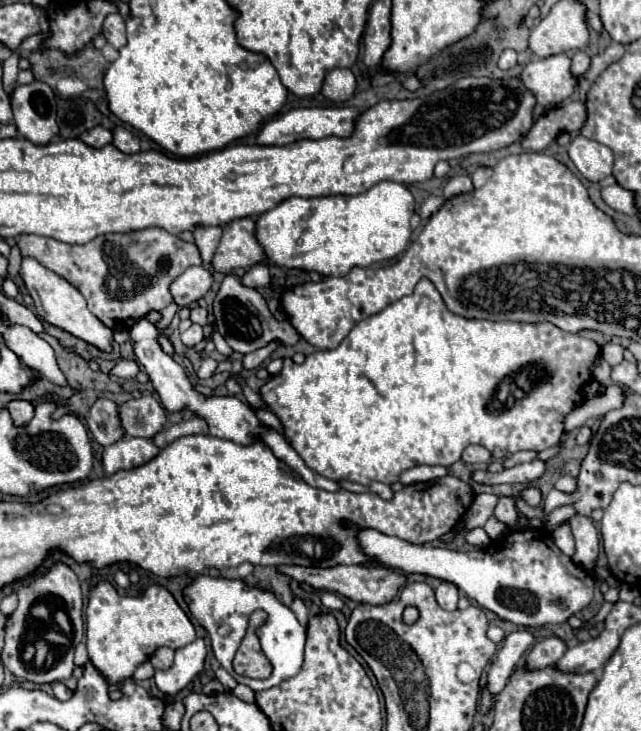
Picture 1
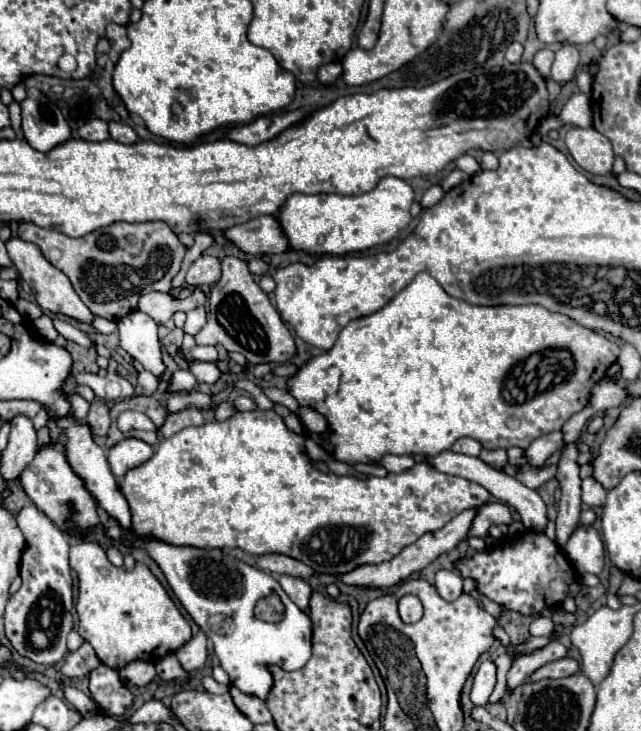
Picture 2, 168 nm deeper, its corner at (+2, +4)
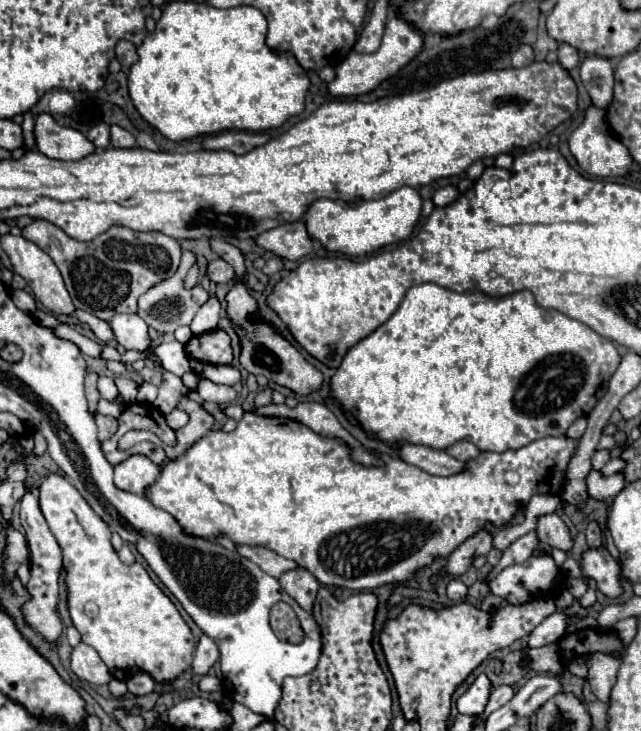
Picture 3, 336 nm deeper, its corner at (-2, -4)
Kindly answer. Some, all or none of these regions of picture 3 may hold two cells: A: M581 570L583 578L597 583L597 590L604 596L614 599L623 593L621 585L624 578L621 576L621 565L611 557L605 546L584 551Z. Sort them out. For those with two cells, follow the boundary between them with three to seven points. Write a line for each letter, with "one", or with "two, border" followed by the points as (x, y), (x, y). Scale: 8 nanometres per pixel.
A: one

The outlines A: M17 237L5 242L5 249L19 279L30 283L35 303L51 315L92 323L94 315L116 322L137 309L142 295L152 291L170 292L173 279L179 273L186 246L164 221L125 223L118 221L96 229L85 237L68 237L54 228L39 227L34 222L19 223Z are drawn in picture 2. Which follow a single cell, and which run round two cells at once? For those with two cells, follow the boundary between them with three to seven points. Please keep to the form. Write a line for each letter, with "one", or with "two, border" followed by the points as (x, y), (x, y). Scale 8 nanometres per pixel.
A: two, border (17, 237), (33, 242), (41, 250), (67, 278), (81, 302), (93, 315)

